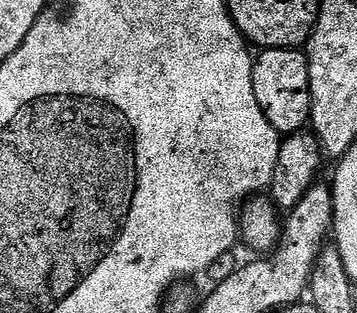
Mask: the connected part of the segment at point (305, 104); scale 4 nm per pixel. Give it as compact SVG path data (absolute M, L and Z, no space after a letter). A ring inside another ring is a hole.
M299 48L265 49L252 62L252 82L258 107L282 135L299 133L312 115L308 58ZM261 56L261 57L260 57Z

